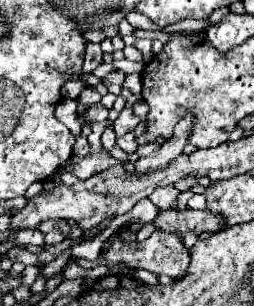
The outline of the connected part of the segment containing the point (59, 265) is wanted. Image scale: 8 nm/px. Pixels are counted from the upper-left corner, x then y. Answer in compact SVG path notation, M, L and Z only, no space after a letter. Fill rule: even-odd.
M72 247L64 250L54 261L42 267L41 273L47 280L62 270L62 268L65 266L65 262L67 262L69 259L71 249Z

